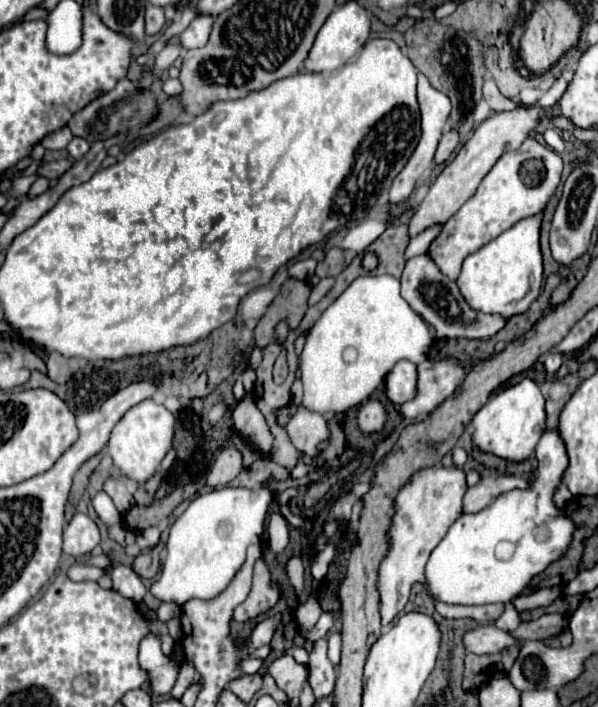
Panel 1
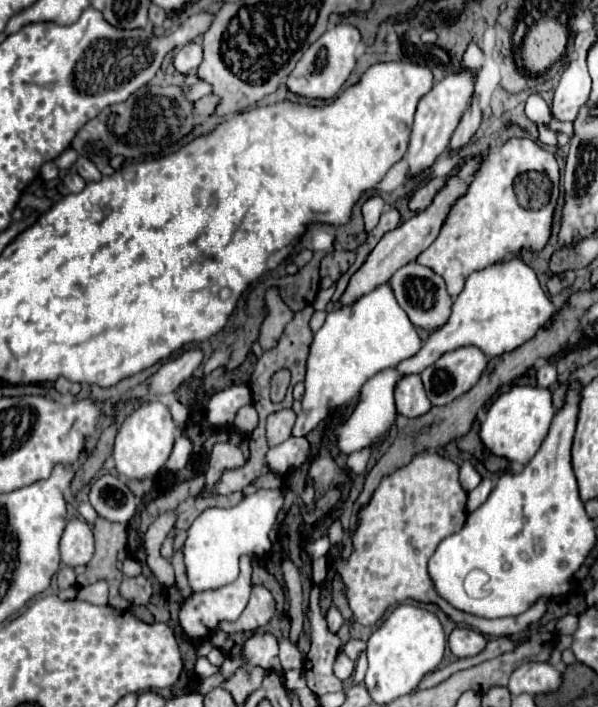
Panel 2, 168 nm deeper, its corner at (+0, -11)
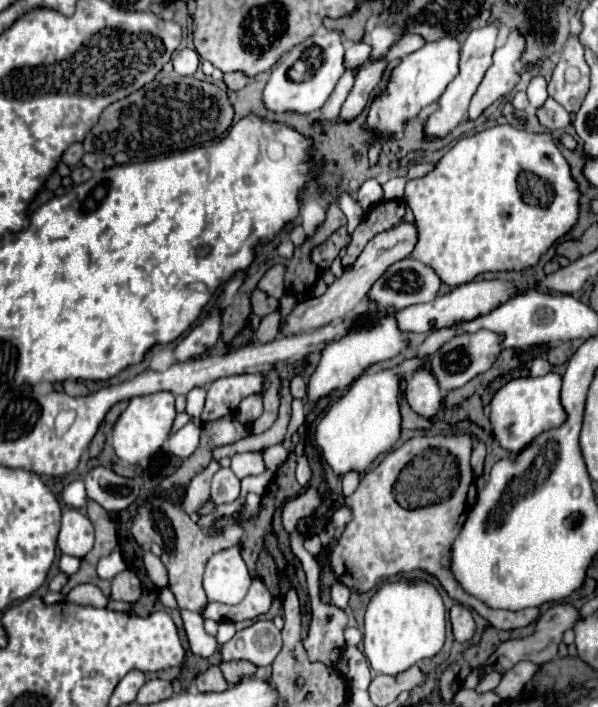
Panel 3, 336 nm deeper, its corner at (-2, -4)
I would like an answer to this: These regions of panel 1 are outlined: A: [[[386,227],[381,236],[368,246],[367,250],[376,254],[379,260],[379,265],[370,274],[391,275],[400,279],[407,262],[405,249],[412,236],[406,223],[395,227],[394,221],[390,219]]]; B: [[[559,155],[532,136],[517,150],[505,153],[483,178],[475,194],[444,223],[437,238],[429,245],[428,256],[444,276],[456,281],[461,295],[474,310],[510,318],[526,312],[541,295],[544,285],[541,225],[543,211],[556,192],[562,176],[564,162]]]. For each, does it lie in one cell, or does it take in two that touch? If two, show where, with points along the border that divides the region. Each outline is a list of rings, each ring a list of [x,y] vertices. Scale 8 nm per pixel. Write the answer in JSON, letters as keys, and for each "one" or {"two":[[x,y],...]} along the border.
{"A":"one","B":{"two":[[542,211],[519,219],[473,251],[461,263],[456,280]]}}

